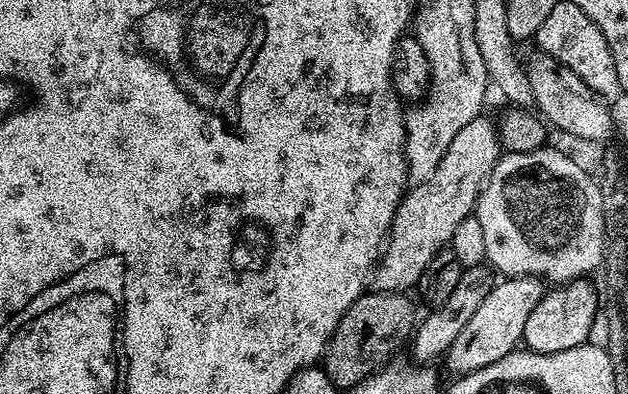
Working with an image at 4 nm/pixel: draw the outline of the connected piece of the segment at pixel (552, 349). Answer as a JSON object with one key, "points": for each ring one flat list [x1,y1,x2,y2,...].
{"points":[[578,278,543,294,524,327,523,344,529,352,555,354,583,345,591,338,589,335,598,311,598,295,590,283,585,278]]}

